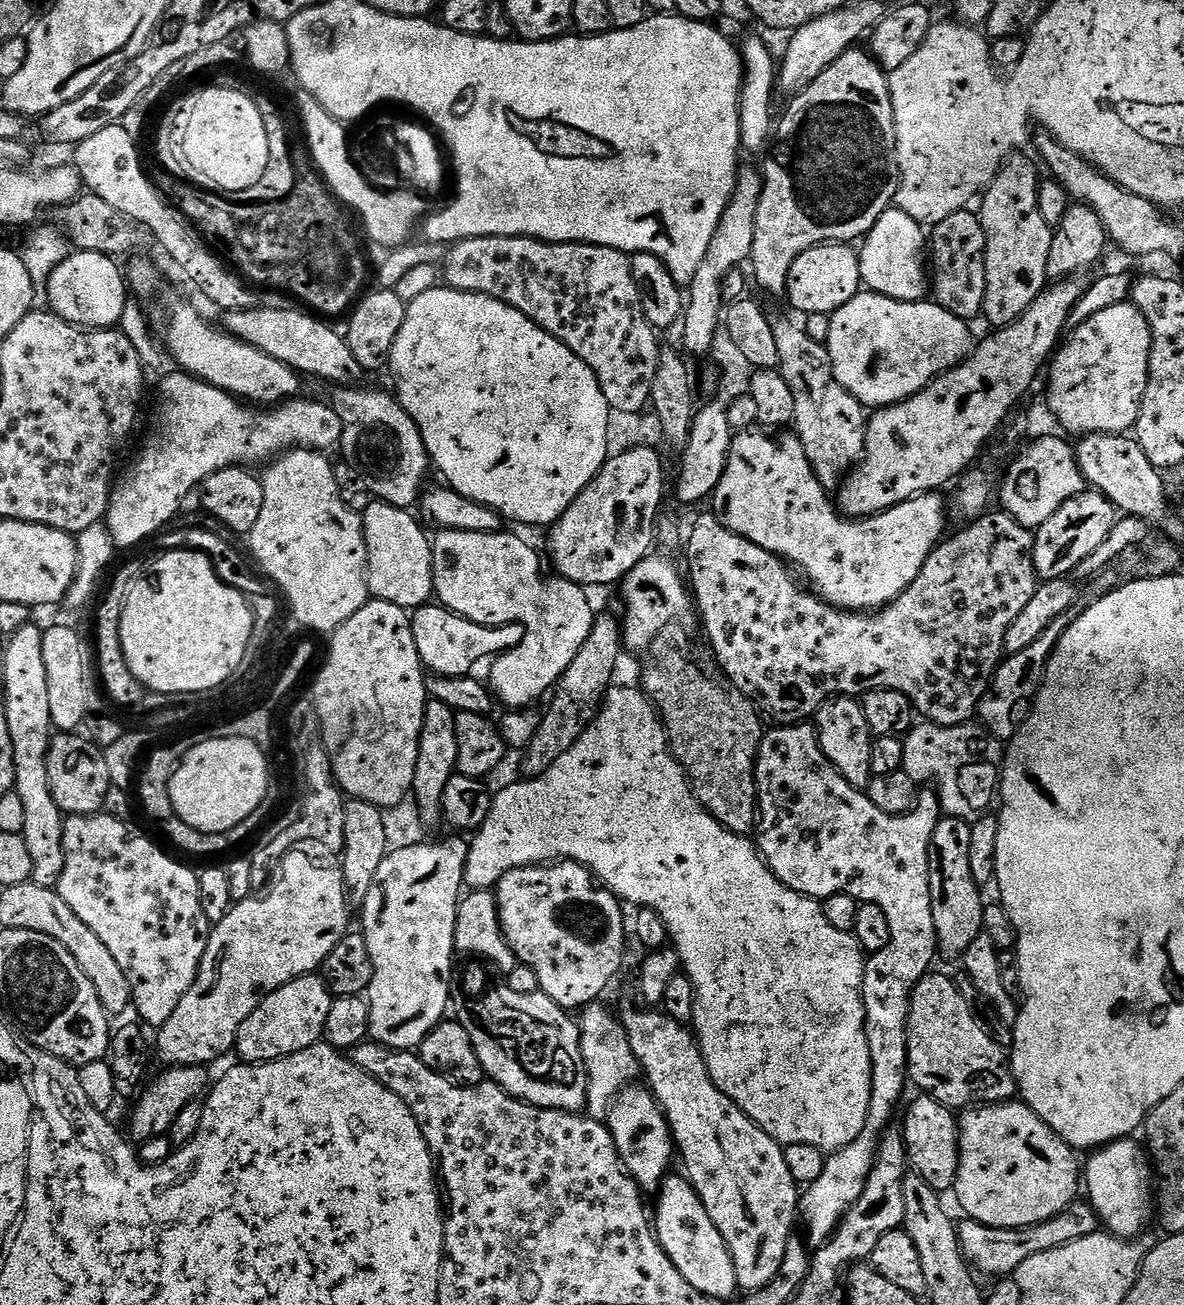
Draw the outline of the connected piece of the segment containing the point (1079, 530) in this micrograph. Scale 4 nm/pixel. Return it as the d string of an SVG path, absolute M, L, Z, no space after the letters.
M1095 490L1079 492L1058 509L1041 528L1035 529L1036 575L1041 581L1062 580L1071 577L1079 564L1095 557L1100 547L1108 540L1112 527L1116 525L1118 513L1116 507Z

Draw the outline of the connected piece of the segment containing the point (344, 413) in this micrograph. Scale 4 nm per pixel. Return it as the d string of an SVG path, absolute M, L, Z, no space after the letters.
M336 386L331 389L330 403L340 419L339 451L352 452L364 475L364 484L375 499L385 500L395 508L411 509L421 499L428 468L430 472L428 451L420 428L391 391L375 392L364 387Z

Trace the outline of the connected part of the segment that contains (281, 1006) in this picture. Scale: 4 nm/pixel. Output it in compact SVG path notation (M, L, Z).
M323 975L299 976L286 982L286 986L270 993L260 1003L258 1010L254 1010L254 1014L242 1022L236 1039L235 1055L240 1055L239 1059L246 1064L265 1064L321 1043L333 999Z

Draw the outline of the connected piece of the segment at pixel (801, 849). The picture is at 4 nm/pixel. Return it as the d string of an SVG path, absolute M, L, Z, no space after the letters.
M801 722L787 726L776 726L765 731L760 744L760 755L756 757L756 794L758 797L758 827L754 843L761 856L768 863L768 869L790 890L803 896L810 896L821 902L834 892L853 896L860 904L882 906L886 918L890 918L890 942L886 950L871 953L864 965L864 1013L866 1014L866 1036L870 1046L872 1062L872 1090L870 1110L866 1126L850 1146L840 1148L825 1159L824 1169L813 1184L803 1189L798 1205L802 1213L802 1224L808 1227L806 1240L813 1249L818 1249L832 1239L842 1218L858 1202L864 1183L870 1178L870 1170L880 1150L880 1137L889 1131L892 1115L904 1096L904 1087L909 1087L908 1074L908 1015L912 1005L912 991L922 977L933 971L932 964L938 957L934 910L930 898L930 854L932 835L942 819L940 799L935 791L919 793L916 807L901 816L886 814L870 802L867 791L850 786L846 778L822 754L811 723Z

